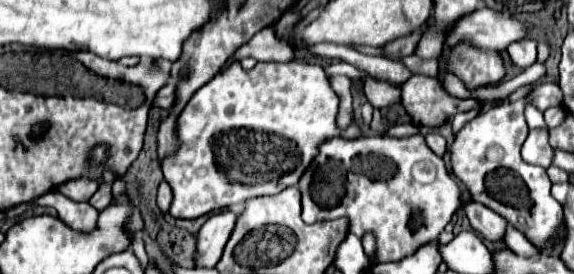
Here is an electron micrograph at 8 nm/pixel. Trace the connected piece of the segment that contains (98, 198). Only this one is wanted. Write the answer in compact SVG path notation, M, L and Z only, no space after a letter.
M111 176L104 184L102 184L97 192L91 197L89 203L98 211L104 210L112 199L112 185L116 178Z

